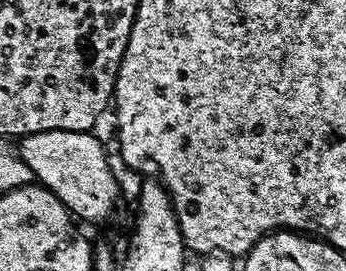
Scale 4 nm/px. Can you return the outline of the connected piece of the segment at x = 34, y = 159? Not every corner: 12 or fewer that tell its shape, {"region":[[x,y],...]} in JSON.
{"region":[[45,130],[17,151],[72,217],[99,224],[119,184],[95,134]]}

